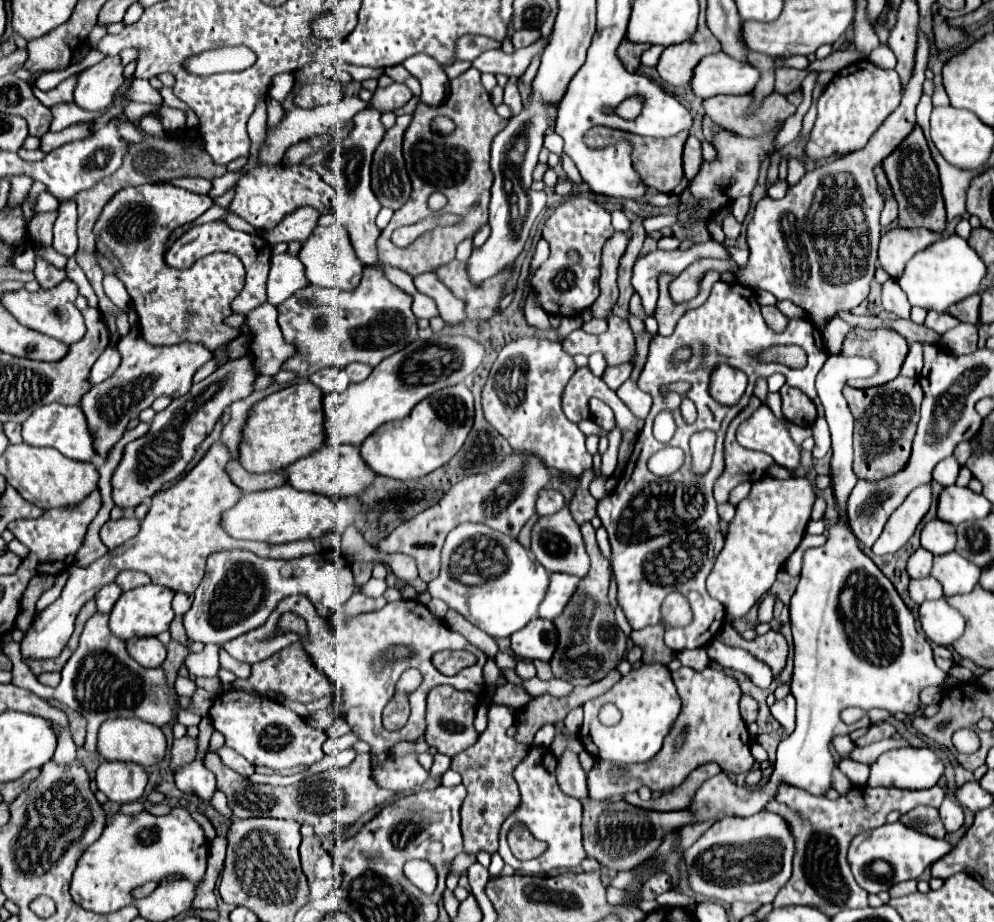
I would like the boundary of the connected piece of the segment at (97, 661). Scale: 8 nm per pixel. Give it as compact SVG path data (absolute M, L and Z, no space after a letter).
M96 612L84 626L84 632L80 636L78 650L72 654L68 664L62 670L62 682L56 688L42 686L38 678L32 674L32 670L22 660L20 643L14 642L10 634L4 638L4 654L12 662L12 684L20 686L24 690L34 692L42 700L58 700L64 706L80 712L88 720L86 728L86 744L84 748L88 752L96 752L96 736L100 730L100 724L110 718L140 718L144 722L166 726L176 710L178 710L178 698L172 694L168 686L168 678L164 668L146 670L136 660L130 658L126 650L126 642L116 638L108 628L108 616Z

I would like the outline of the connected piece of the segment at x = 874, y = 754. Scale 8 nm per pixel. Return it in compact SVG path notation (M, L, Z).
M888 738L888 740L880 740L880 742L874 742L866 748L854 748L852 752L852 758L858 760L858 762L866 762L866 764L872 764L882 752L886 750L894 750L894 748L902 748L902 746L910 746L910 742L906 738Z

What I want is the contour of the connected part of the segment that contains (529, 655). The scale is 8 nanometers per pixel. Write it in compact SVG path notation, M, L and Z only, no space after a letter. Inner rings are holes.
M536 618L524 628L524 632L520 630L512 634L510 640L512 640L512 650L516 652L516 656L526 660L538 658L538 660L550 662L556 652L558 632L552 620Z

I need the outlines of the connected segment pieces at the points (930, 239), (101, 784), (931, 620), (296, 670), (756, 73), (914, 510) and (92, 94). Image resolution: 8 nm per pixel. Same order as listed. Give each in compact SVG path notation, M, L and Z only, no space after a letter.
M894 226L880 240L880 248L878 248L880 266L890 274L890 278L896 280L904 272L908 260L916 252L928 248L930 244L934 244L940 238L942 236L938 232L930 232L926 228L898 228L898 226Z
M104 762L96 770L96 786L108 800L126 804L142 798L148 776L142 766L134 762Z
M944 598L920 604L920 622L926 636L940 646L952 646L966 628L966 620Z
M292 644L292 648L282 648L276 656L270 656L268 660L254 664L252 676L248 680L236 680L236 688L256 694L264 694L264 690L276 690L282 692L288 700L298 700L298 702L312 702L332 694L332 684L328 684L328 676L324 676L312 664L312 660L308 660L308 654L300 648L300 644Z
M718 52L700 60L694 70L692 90L700 98L718 94L746 96L760 80L760 70L748 62L732 60L732 56Z
M922 484L920 488L914 488L904 500L904 504L888 518L884 532L872 546L872 552L878 556L884 556L900 550L916 532L930 504L932 504L932 486Z
M108 56L100 64L84 70L74 90L74 102L84 110L106 108L114 92L124 84L120 56Z

